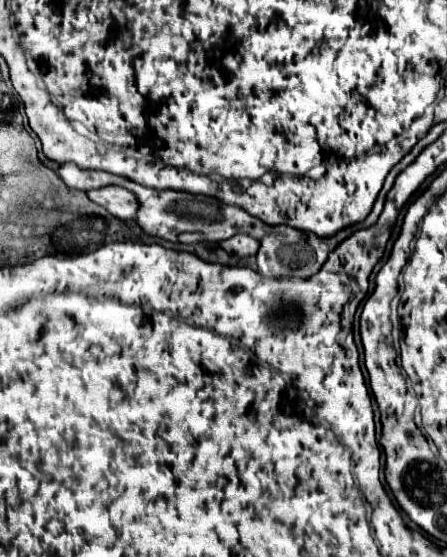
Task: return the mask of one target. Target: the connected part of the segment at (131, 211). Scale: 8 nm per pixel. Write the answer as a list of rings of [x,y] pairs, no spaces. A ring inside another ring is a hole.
[[[119,185],[93,189],[93,191],[87,191],[87,195],[91,201],[95,201],[97,205],[103,205],[111,215],[123,221],[133,219],[139,211],[139,201],[135,193],[129,193],[125,187],[119,187]]]

